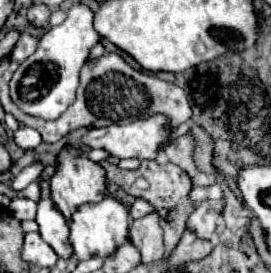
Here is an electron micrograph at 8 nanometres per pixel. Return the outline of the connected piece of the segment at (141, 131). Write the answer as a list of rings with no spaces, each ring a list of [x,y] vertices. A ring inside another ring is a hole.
[[[154,115],[148,119],[140,119],[128,125],[108,125],[108,127],[100,127],[100,129],[88,129],[86,135],[82,135],[82,145],[86,149],[104,149],[108,151],[110,157],[118,157],[118,159],[154,159],[158,155],[158,147],[168,143],[168,137],[172,133],[172,129],[166,129],[168,119],[164,115]]]

